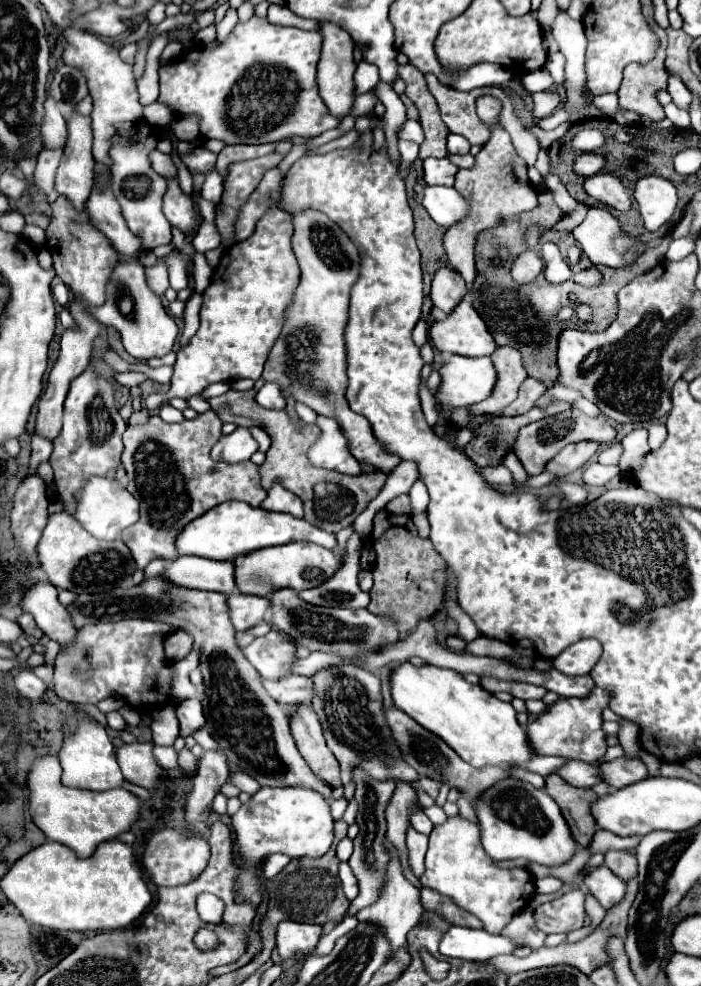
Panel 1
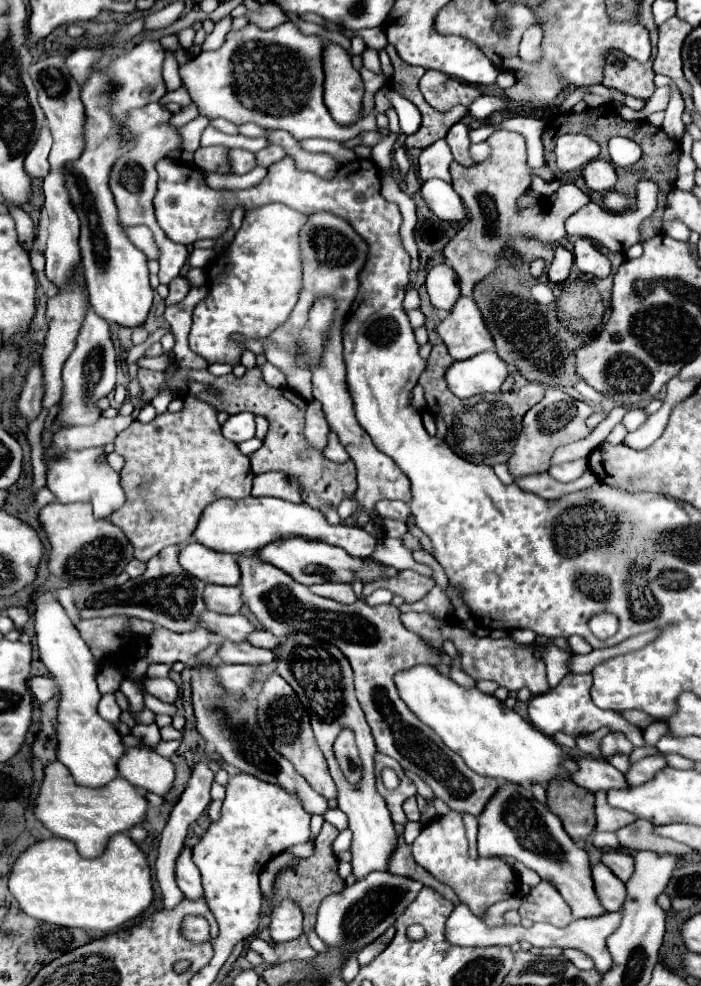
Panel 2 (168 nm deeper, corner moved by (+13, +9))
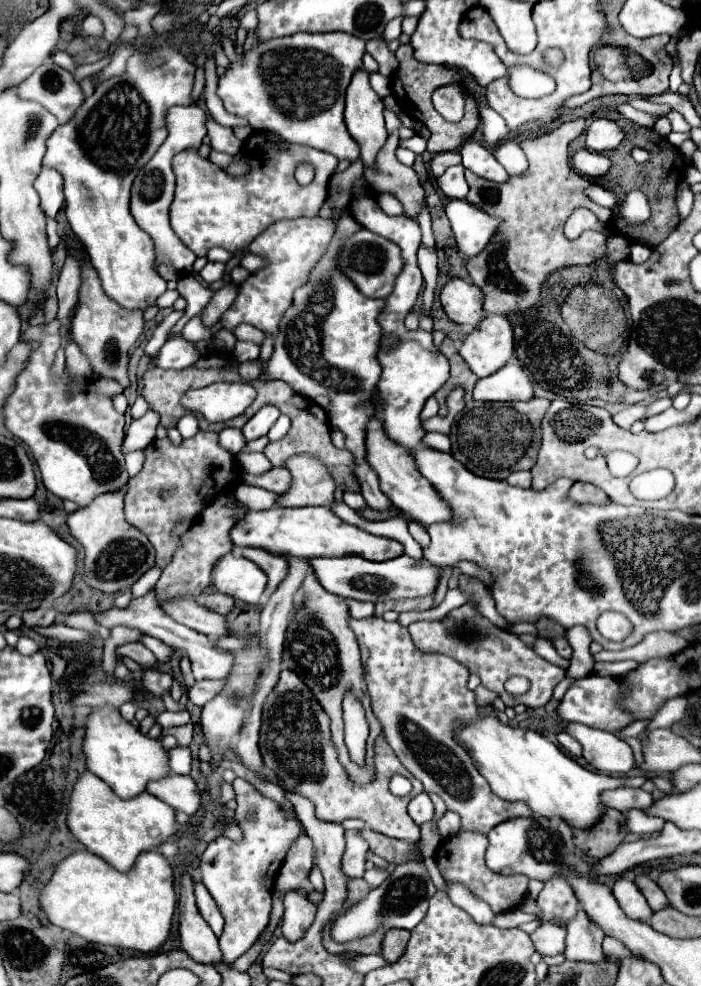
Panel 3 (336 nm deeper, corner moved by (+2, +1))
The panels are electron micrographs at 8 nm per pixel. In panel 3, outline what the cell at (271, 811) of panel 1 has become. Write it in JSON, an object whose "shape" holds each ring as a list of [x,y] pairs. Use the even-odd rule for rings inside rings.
{"shape":[[[235,778],[233,790],[237,798],[235,820],[243,830],[243,838],[237,842],[229,838],[215,838],[201,856],[203,884],[225,918],[219,948],[227,964],[245,954],[267,928],[271,914],[273,876],[279,872],[291,844],[297,842],[297,838],[305,832],[293,810],[287,810],[283,804],[263,796],[249,782]]]}

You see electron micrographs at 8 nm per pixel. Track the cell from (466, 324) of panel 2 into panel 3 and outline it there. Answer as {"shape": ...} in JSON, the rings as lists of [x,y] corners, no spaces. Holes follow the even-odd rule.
{"shape":[[[485,314],[459,348],[459,354],[479,378],[493,374],[513,356],[513,332],[505,316]]]}

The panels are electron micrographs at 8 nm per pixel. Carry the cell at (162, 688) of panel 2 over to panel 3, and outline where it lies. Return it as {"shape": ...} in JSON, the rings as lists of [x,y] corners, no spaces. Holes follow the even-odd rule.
{"shape":[[[145,670],[143,674],[143,688],[149,690],[149,694],[163,698],[163,694],[171,692],[173,686],[173,678],[167,672],[157,672],[157,670]]]}

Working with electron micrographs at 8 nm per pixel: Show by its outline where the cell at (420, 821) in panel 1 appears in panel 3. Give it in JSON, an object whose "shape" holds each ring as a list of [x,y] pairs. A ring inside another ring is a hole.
{"shape":[[[425,792],[417,794],[411,802],[409,802],[409,816],[413,818],[413,822],[417,826],[429,822],[433,818],[433,804],[429,800],[429,796]]]}

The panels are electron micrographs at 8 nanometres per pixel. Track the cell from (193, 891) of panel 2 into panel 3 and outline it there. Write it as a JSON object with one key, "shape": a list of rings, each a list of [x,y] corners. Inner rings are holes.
{"shape":[[[203,882],[195,884],[195,898],[197,898],[197,908],[201,912],[201,916],[207,920],[207,924],[213,928],[213,932],[219,936],[223,930],[223,916],[215,904],[215,900],[211,898],[211,894],[207,892],[207,888],[203,886]]]}

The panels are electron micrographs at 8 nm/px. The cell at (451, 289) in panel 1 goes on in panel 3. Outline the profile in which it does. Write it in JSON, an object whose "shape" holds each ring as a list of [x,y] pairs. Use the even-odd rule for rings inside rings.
{"shape":[[[461,278],[449,280],[441,290],[441,304],[445,314],[461,324],[475,328],[483,316],[483,292]]]}

